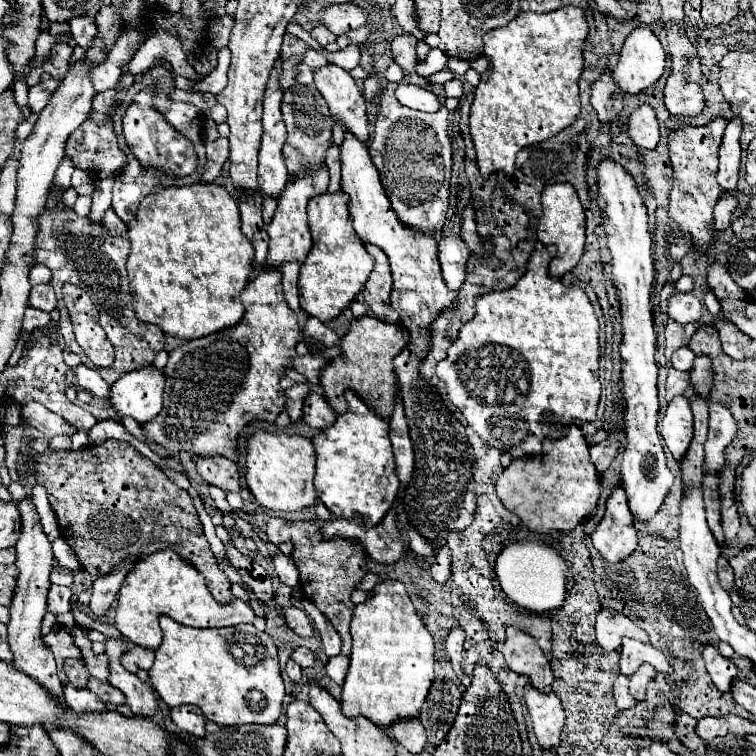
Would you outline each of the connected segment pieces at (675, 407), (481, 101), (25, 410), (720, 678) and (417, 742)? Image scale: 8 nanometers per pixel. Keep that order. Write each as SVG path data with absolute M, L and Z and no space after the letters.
M675 396L665 412L665 418L661 422L661 436L671 450L671 454L681 460L685 454L685 448L689 446L693 438L693 412L691 404L683 396Z
M563 6L547 14L519 12L507 26L483 36L489 70L475 88L469 126L483 178L503 170L513 174L515 154L529 144L543 142L575 122L579 104L579 76L583 70L583 42L587 22L581 8Z
M27 402L21 406L21 418L41 430L47 436L57 436L57 434L73 434L75 426L65 422L59 414L47 410L41 402Z
M707 644L705 650L703 650L703 660L705 660L705 666L707 666L707 672L713 680L713 684L721 690L721 692L729 692L729 686L731 686L731 680L739 674L737 666L729 660L729 658L723 658L715 646Z
M419 718L395 720L393 726L391 726L391 730L393 730L395 740L397 740L401 746L405 746L409 752L413 752L413 754L421 752L423 746L425 746L425 742L427 742L427 740L425 740L425 728L423 728L423 724L419 722Z

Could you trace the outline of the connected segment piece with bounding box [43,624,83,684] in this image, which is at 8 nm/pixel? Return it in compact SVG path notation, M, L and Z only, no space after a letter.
M55 624L51 628L51 632L47 636L43 636L43 642L47 648L51 648L55 660L57 660L57 674L59 674L59 680L65 684L65 674L63 674L63 662L67 658L83 658L81 656L81 650L75 646L75 640L71 636L71 632L61 626L61 624Z

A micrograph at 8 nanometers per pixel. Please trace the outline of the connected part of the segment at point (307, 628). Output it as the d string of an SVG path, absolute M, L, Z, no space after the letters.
M289 606L289 608L283 610L283 616L285 616L285 620L287 620L287 626L289 626L295 634L299 634L299 636L307 636L307 638L315 636L313 624L311 624L309 616L307 616L301 608Z

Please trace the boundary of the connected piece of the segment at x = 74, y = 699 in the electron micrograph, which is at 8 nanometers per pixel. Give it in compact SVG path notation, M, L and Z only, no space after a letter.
M67 684L63 694L65 694L65 700L67 700L67 706L73 712L79 712L79 714L83 714L83 712L99 712L99 714L103 714L103 712L107 712L107 708L99 700L99 696L95 696L87 688L79 690L79 688L73 688L71 684Z

